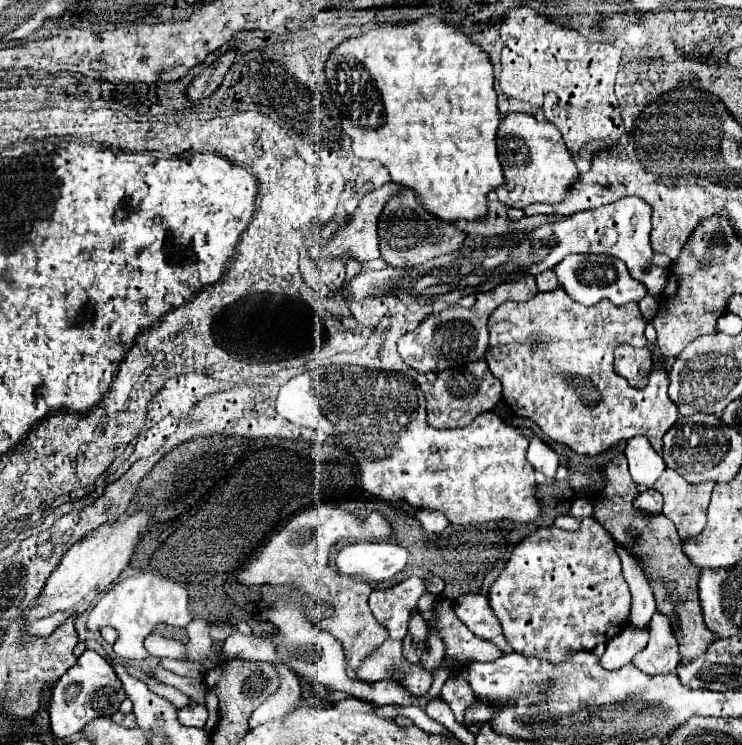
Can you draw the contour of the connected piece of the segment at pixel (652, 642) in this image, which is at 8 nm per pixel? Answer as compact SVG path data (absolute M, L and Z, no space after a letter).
M655 612L649 626L649 644L635 654L635 668L645 674L669 674L679 664L679 650L667 616Z

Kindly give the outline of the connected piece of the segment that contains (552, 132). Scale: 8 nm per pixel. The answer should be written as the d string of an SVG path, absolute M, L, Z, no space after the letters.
M509 114L499 124L497 150L505 174L505 184L499 186L497 198L507 208L515 208L517 202L547 202L557 204L567 198L569 188L579 180L577 166L567 150L559 130L547 120L537 120L529 114Z

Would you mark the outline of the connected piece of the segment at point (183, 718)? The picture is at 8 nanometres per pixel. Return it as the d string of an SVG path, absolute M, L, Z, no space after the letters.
M191 702L187 708L179 710L179 722L183 726L193 726L193 728L203 728L207 722L207 708Z

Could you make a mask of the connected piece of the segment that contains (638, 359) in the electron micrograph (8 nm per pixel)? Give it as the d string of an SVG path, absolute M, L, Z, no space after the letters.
M623 344L615 350L615 372L623 376L633 388L647 386L651 366L653 366L653 360L647 348L633 348Z

